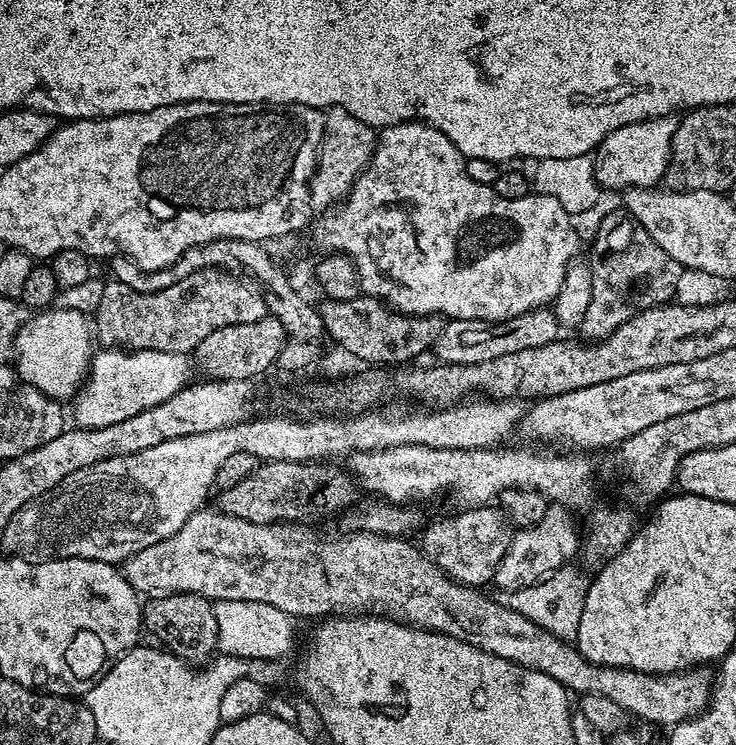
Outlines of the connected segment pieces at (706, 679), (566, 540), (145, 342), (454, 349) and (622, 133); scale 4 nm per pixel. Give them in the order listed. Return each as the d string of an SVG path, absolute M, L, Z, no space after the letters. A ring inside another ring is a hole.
M201 510L194 513L194 515L192 515L178 531L174 534L170 534L170 538L162 538L162 542L154 542L154 546L146 546L146 550L138 550L138 554L134 554L130 559L123 561L122 571L124 577L127 578L130 582L130 586L137 594L145 594L144 592L148 592L147 594L193 592L194 594L204 596L207 600L213 602L218 600L266 602L266 606L278 606L278 610L282 610L287 616L293 618L301 618L300 616L328 618L333 614L360 614L365 610L371 610L375 615L381 618L399 620L405 624L411 624L414 628L424 628L428 632L441 632L447 636L458 638L470 646L478 646L482 650L486 650L498 658L506 658L510 662L520 664L523 668L533 668L539 672L545 672L546 675L550 678L554 678L559 684L564 685L565 689L571 690L573 693L576 691L576 694L583 694L586 692L602 694L606 698L618 702L618 706L622 706L624 711L631 714L633 717L641 716L642 719L649 720L649 722L644 721L649 725L668 724L667 726L675 726L681 724L682 721L688 720L692 716L700 715L700 713L708 707L709 700L712 699L714 676L713 673L708 673L711 671L709 671L707 667L701 666L683 672L665 672L663 674L657 674L655 672L635 672L629 668L603 668L600 664L592 664L571 643L559 640L556 636L551 636L549 632L542 630L542 626L538 626L534 622L530 622L530 620L522 614L510 610L507 603L500 601L499 604L498 601L491 600L491 598L484 593L487 591L481 590L479 587L471 584L458 584L455 580L451 580L439 566L424 555L423 551L421 551L411 539L398 536L375 536L372 532L358 530L358 533L354 536L336 536L333 540L323 540L320 536L299 536L296 532L286 532L280 529L283 527L277 526L276 524L255 524L254 522L246 522L242 518L234 518L230 514L226 514L219 510L211 510L212 512L208 511L209 510Z
M549 506L542 522L530 528L519 529L509 539L506 554L502 554L502 562L496 567L495 587L500 587L504 594L514 590L522 590L526 586L534 586L546 578L550 578L558 569L565 567L582 546L581 529L576 529L569 509L564 506Z
M201 268L154 294L142 294L109 279L94 313L94 336L105 349L192 354L198 342L214 334L214 330L242 322L258 322L266 315L264 295L239 275L224 270Z
M551 307L535 308L526 314L518 314L509 320L497 324L481 320L448 320L434 349L435 359L441 364L461 364L470 366L478 362L490 362L494 358L502 358L502 354L518 354L518 350L534 350L534 346L546 346L561 335L562 327Z
M675 115L657 116L655 120L634 122L614 130L597 146L593 176L601 189L655 188L663 181L672 153L672 139L678 120Z

